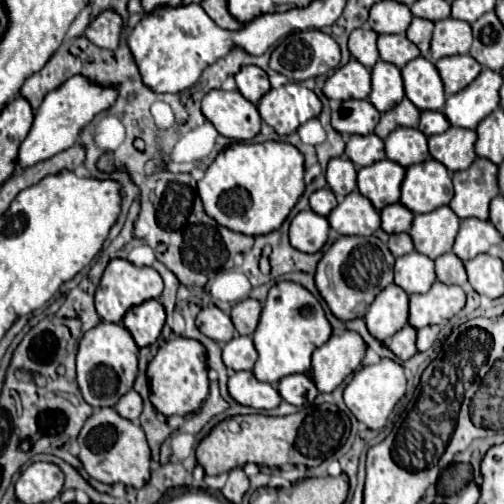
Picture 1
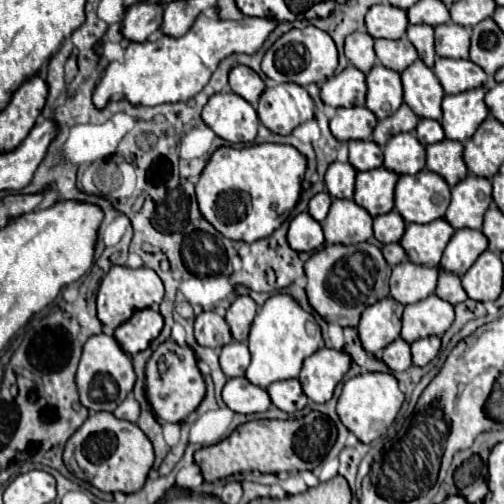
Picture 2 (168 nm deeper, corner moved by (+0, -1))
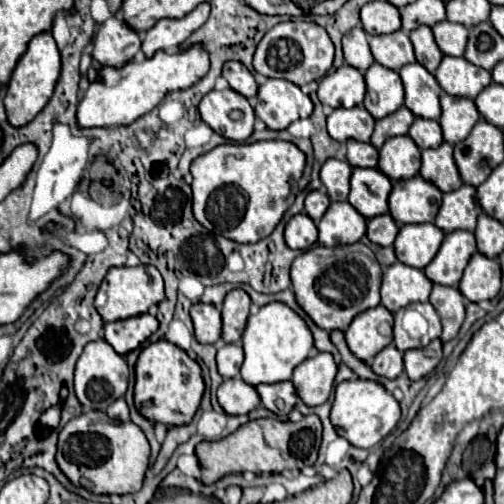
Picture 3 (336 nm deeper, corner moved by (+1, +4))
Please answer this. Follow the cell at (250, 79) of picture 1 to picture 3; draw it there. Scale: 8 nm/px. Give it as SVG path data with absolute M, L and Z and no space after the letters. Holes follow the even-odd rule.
M227 61L227 65L223 67L223 77L229 81L231 89L241 93L243 97L249 99L249 97L257 95L257 83L255 83L251 71L243 63Z

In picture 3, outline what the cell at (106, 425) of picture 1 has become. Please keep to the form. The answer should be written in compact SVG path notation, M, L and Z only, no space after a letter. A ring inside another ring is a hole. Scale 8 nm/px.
M89 411L71 419L59 433L57 463L71 483L95 495L137 493L149 467L149 441L133 421L119 423L103 411Z

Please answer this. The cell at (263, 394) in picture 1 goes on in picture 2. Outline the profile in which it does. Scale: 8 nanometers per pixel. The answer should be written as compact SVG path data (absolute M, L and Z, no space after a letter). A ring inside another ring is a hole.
M230 378L222 390L222 400L230 410L240 414L266 412L272 406L266 390L254 386L246 378Z

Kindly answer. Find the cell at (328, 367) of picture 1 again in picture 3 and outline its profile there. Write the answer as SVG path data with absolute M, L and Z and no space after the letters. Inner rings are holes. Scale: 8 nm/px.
M317 353L295 367L293 385L301 401L309 407L321 405L329 399L333 381L337 373L337 363L331 353Z

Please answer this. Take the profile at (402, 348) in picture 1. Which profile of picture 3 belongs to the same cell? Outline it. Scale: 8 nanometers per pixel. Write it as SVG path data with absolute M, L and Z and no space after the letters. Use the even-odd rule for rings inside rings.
M387 345L381 353L377 353L377 357L371 363L371 369L377 375L395 379L403 373L403 353L395 345Z

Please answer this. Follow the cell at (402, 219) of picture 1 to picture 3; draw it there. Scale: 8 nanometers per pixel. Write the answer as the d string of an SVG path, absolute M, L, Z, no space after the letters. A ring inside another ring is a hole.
M389 213L377 215L367 221L367 237L377 245L383 245L383 247L393 245L397 233L399 233L399 225Z

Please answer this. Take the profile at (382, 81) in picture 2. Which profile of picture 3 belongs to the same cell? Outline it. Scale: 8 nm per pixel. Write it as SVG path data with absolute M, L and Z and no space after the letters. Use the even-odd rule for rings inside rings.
M373 63L365 73L365 83L365 109L375 119L383 119L403 105L403 83L397 71Z

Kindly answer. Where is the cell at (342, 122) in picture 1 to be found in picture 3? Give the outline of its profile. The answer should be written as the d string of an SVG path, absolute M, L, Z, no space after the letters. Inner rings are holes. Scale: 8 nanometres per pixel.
M357 105L351 109L337 107L327 117L327 131L339 143L343 143L347 139L369 141L369 137L373 133L373 123L375 123L375 119L363 105Z

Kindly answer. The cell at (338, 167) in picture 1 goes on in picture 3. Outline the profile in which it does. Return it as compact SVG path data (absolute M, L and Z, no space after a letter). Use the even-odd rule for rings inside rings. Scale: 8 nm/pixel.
M327 159L321 167L321 181L327 187L331 201L345 201L349 195L351 165L339 159Z

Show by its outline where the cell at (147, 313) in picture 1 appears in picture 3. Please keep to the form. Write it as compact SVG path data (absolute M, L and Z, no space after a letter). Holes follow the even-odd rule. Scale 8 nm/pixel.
M141 313L123 321L113 321L105 325L105 341L119 353L125 355L139 345L143 345L155 331L159 329L159 321L149 315Z

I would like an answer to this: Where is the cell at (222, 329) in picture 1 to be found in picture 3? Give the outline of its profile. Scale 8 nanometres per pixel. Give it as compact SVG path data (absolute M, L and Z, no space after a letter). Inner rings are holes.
M195 303L191 307L191 319L199 343L217 343L221 339L221 313L213 305Z

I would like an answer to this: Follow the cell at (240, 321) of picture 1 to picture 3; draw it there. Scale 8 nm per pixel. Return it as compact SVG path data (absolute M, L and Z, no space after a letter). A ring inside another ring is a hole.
M233 289L227 293L223 303L223 341L239 343L247 325L251 299L243 289Z

